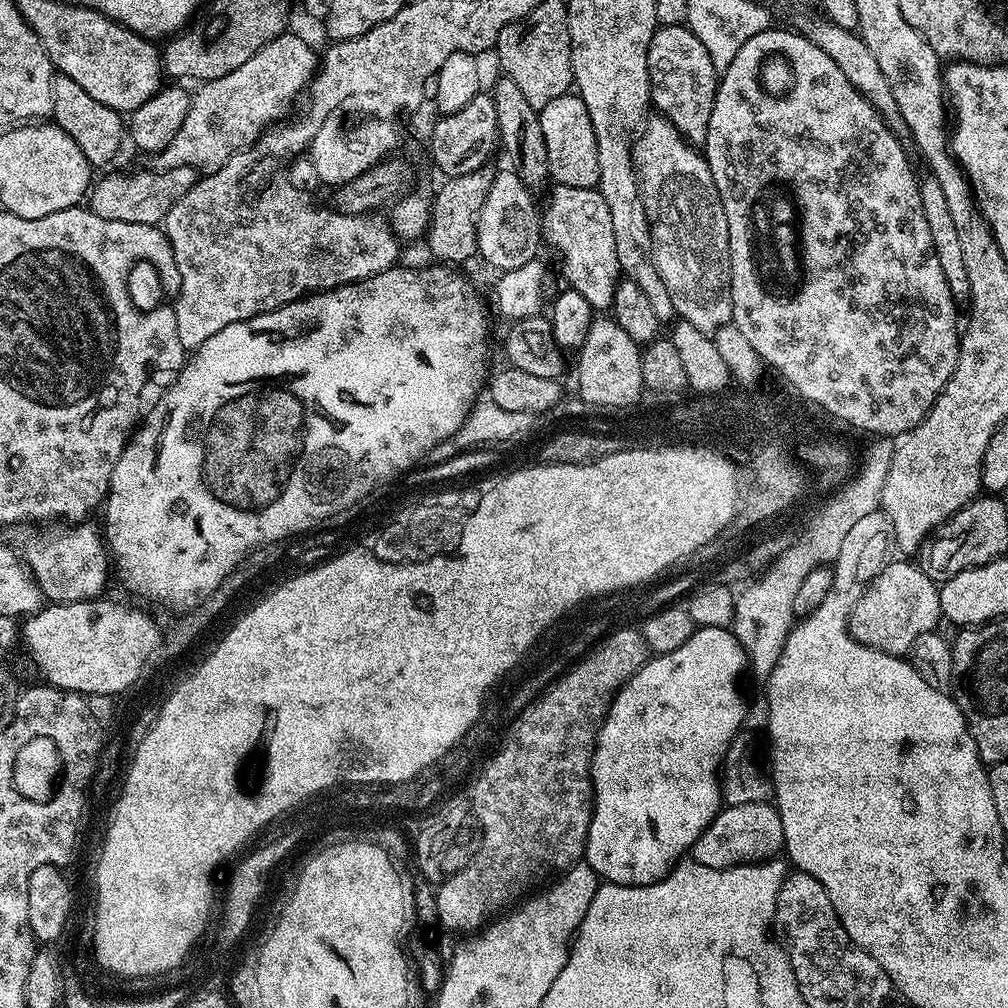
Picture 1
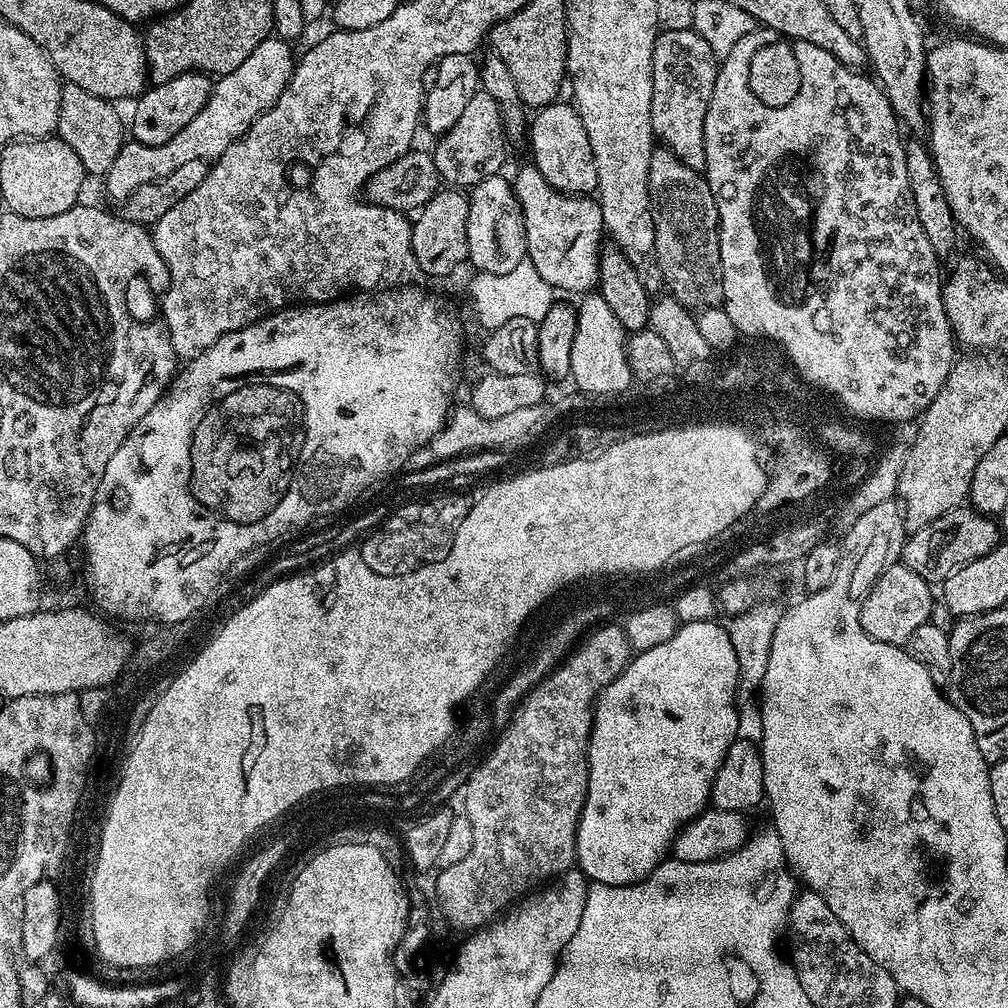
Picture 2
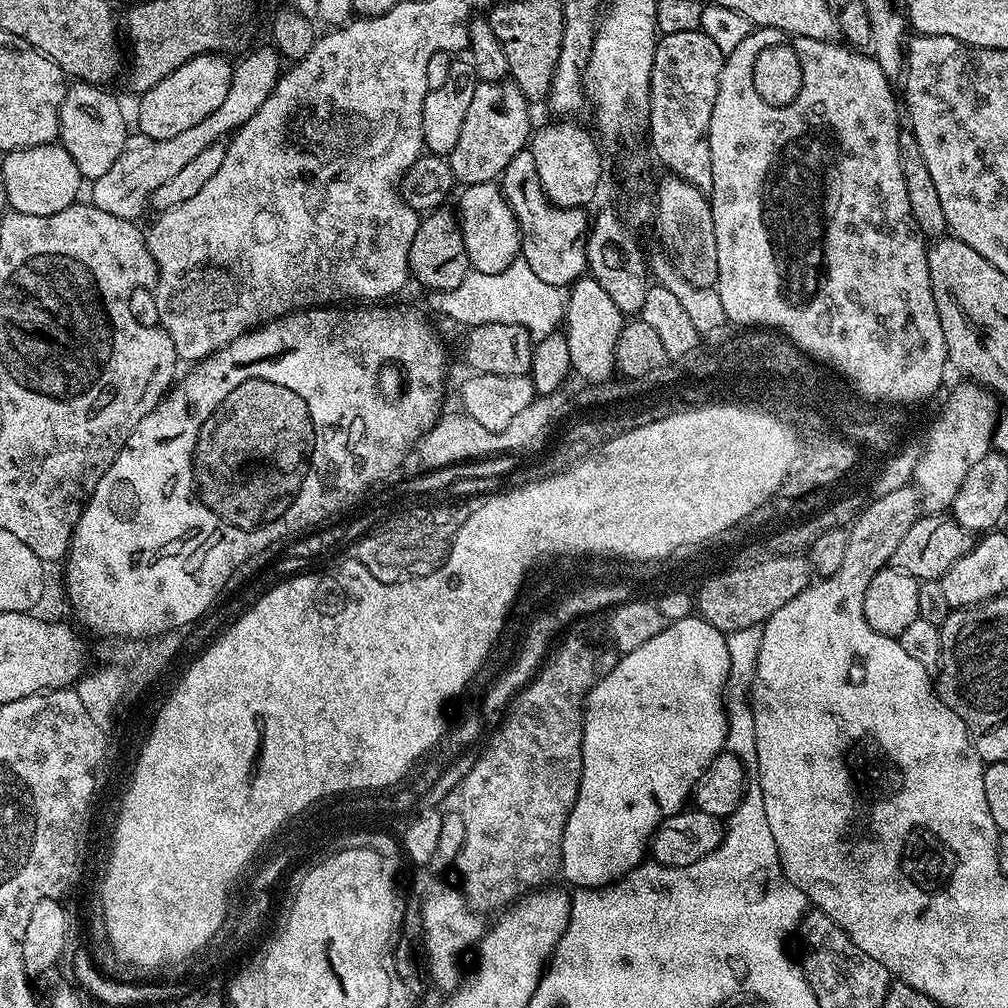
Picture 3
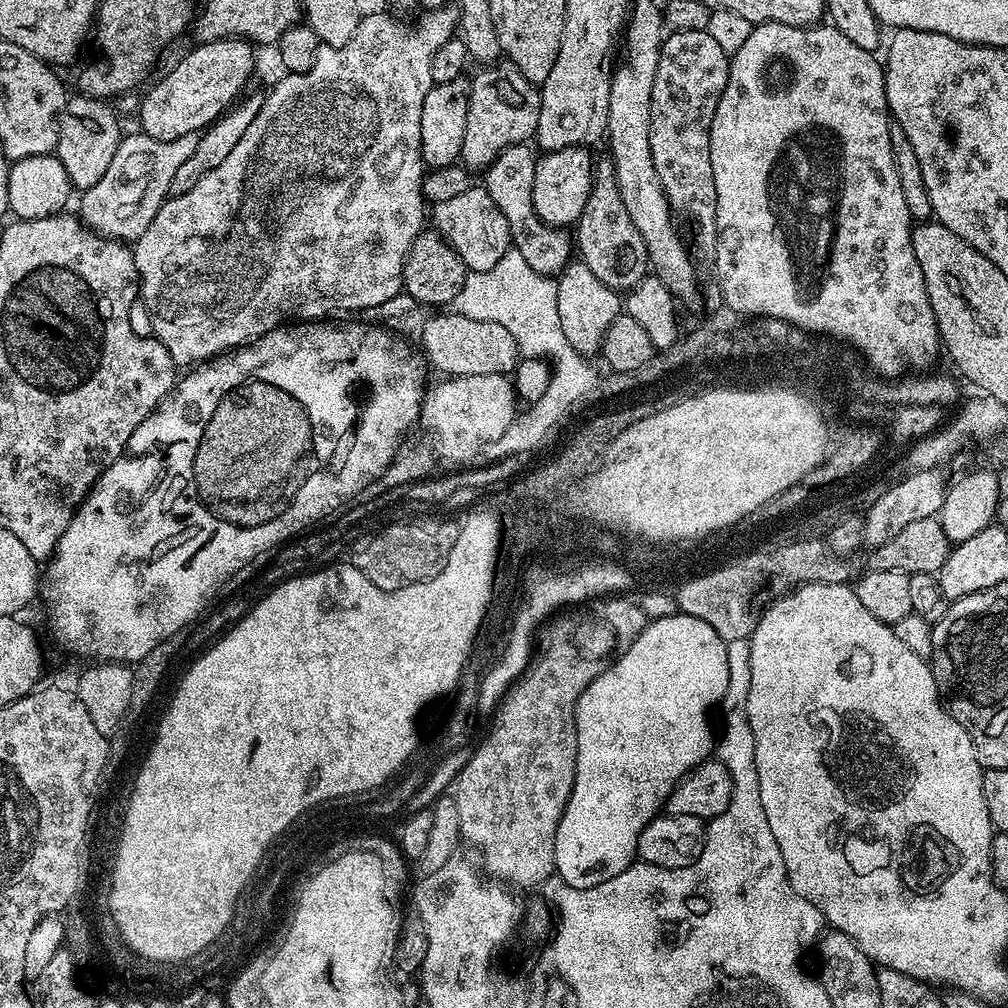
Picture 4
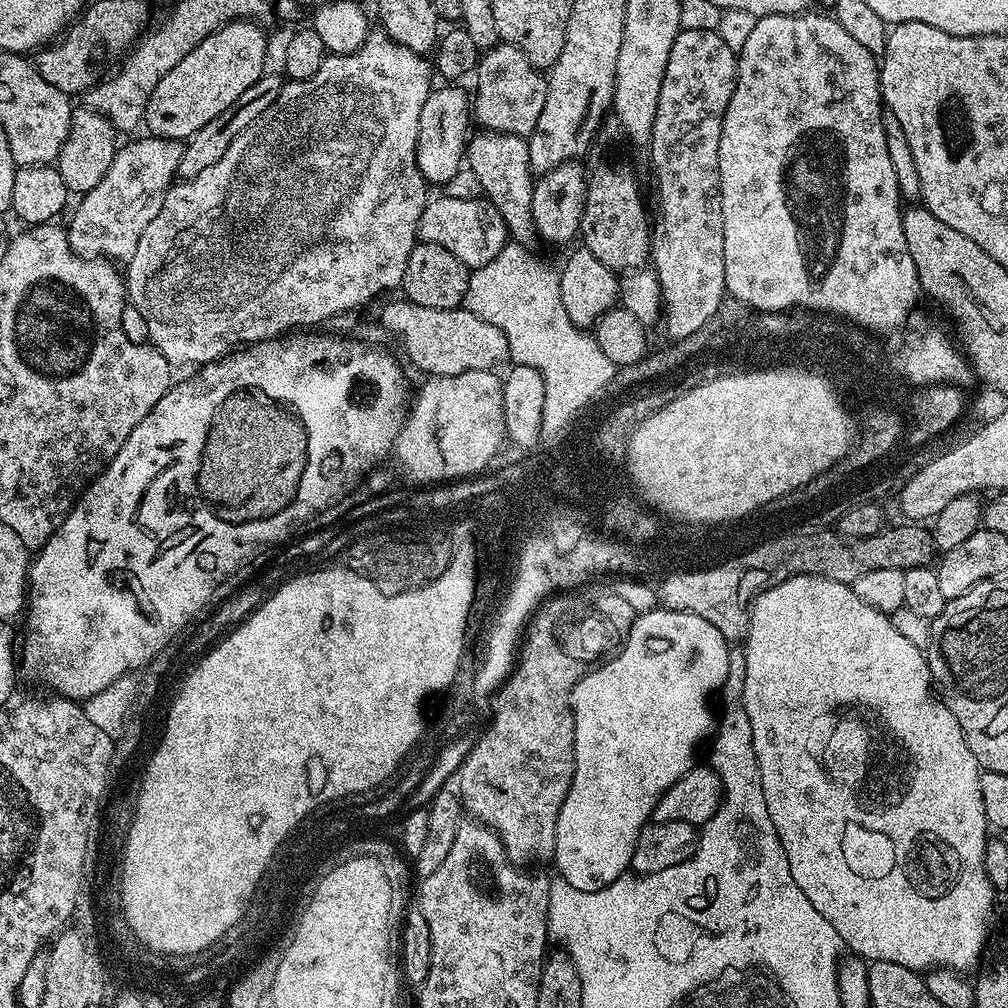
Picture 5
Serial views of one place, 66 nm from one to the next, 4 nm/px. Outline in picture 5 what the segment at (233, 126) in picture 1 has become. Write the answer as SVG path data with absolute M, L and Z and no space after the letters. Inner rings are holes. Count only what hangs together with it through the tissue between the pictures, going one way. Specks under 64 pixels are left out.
M151 134L145 135L145 140L132 140L128 145L117 147L114 162L110 162L110 170L106 170L106 178L102 178L102 182L98 182L98 186L94 186L94 190L83 193L79 197L80 205L76 208L76 213L72 216L72 221L66 224L68 233L68 245L71 246L75 256L82 256L86 260L94 260L103 258L113 262L127 262L134 254L134 250L138 250L138 238L142 238L142 230L146 230L146 226L150 226L150 221L158 214L158 210L162 210L162 202L168 189L172 187L177 179L176 171L178 170L178 162L182 162L182 154L184 153L184 144L179 140L164 140L160 136Z

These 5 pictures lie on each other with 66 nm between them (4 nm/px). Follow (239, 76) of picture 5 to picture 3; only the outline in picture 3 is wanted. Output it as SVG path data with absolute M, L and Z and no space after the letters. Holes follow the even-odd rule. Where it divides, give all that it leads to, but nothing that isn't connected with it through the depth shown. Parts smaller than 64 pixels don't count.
M205 54L190 58L174 74L166 74L158 86L146 90L139 97L140 105L136 108L136 124L139 135L149 136L155 140L162 138L174 138L190 126L198 126L206 114L214 114L226 98L226 90L230 88L232 81L233 61L227 60L224 54Z

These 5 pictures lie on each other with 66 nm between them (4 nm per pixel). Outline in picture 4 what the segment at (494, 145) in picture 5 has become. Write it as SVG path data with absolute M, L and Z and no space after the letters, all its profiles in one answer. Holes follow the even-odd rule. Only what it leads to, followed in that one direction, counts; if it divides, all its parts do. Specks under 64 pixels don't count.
M522 143L502 150L502 154L498 154L498 158L494 158L492 165L483 173L482 187L488 191L490 198L494 198L494 206L502 210L502 218L506 218L510 226L514 251L522 254L522 258L526 258L526 263L538 270L538 274L555 277L570 262L571 256L568 255L571 252L573 255L574 244L564 228L553 228L551 224L544 224L534 210L532 187L538 156L528 147L527 143Z

